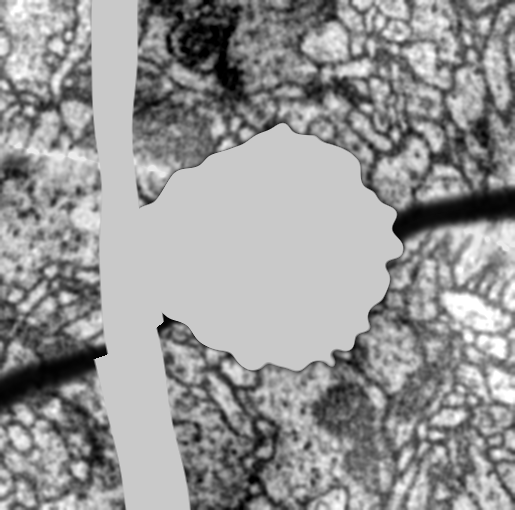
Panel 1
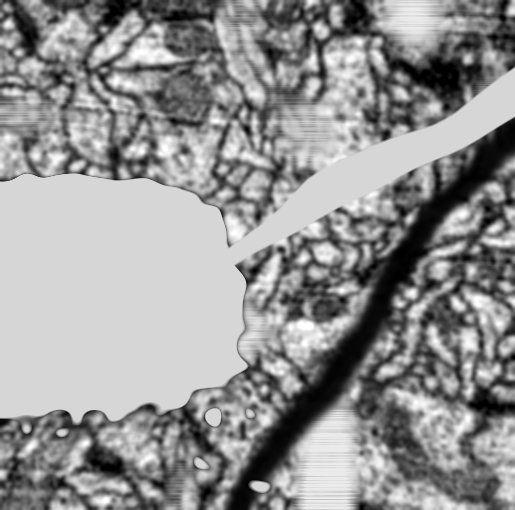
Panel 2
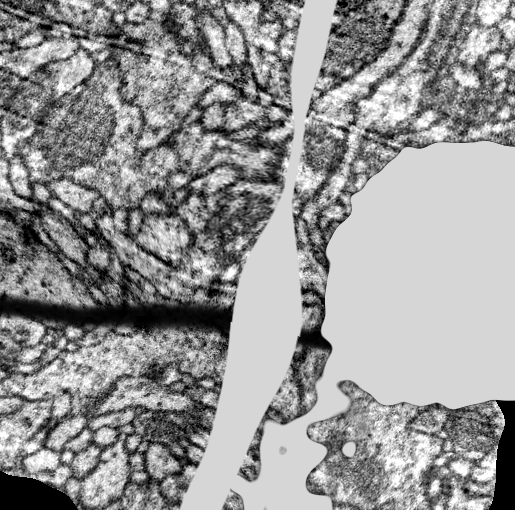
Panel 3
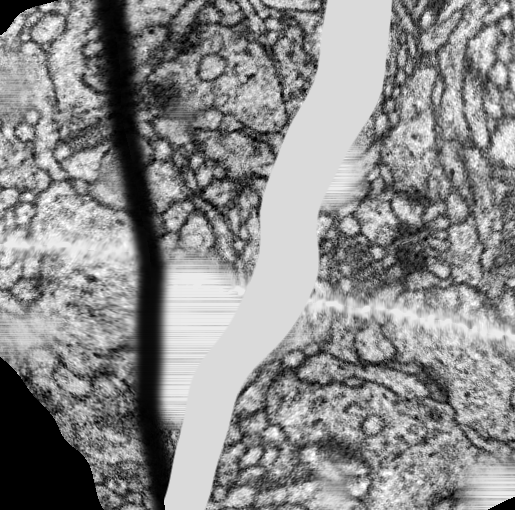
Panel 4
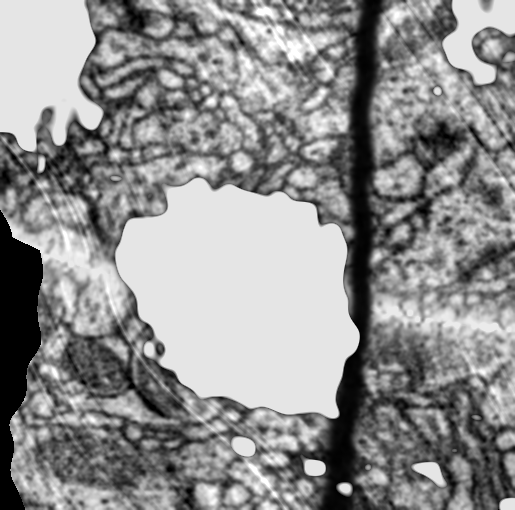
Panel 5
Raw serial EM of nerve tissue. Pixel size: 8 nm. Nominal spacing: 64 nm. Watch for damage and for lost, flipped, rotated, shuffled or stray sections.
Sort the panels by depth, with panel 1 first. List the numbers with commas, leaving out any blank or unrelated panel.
1, 4, 5, 3, 2

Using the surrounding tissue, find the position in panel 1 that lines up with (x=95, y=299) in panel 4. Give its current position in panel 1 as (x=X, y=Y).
(x=1, y=248)

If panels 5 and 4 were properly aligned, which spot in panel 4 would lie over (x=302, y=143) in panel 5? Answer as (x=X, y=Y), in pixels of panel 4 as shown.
(x=355, y=211)

